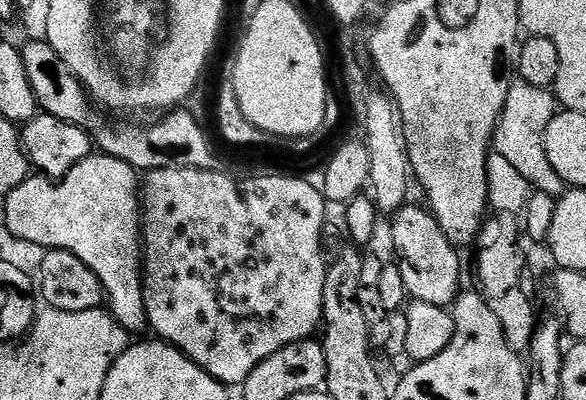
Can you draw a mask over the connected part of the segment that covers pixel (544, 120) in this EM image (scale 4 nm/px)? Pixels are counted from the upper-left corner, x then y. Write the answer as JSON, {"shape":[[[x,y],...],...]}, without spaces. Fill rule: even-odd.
{"shape":[[[517,78],[506,93],[506,105],[496,123],[491,146],[495,154],[497,151],[504,158],[503,166],[507,170],[519,173],[535,190],[559,198],[564,194],[566,184],[546,157],[546,129],[558,110],[558,104],[552,94],[549,88],[526,85],[526,81]]]}

